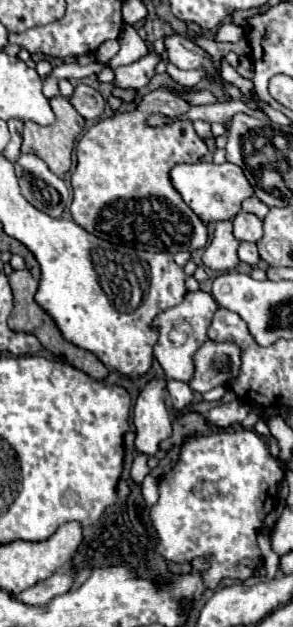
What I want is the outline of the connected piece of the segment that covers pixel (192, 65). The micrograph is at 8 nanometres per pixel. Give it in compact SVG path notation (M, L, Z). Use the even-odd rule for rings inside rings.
M167 35L165 37L165 51L167 51L167 59L169 63L173 63L179 69L197 69L201 65L205 65L207 75L213 75L213 67L211 67L211 57L197 47L193 41L189 41L187 37L181 35Z

